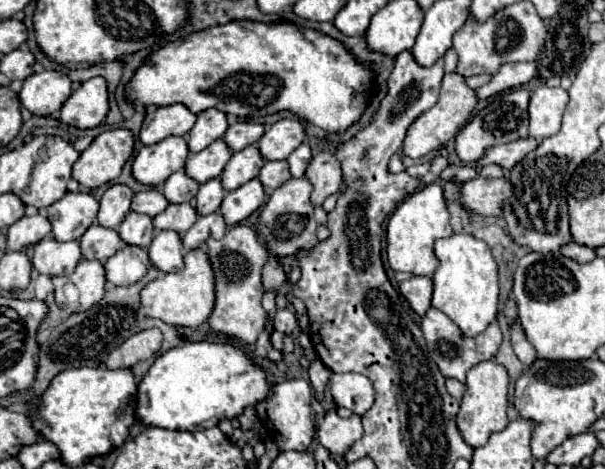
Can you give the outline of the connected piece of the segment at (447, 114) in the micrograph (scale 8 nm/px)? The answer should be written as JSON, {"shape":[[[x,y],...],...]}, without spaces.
{"shape":[[[456,71],[454,73],[446,73],[444,81],[442,81],[442,91],[440,91],[438,103],[432,109],[428,109],[426,113],[422,113],[410,125],[410,129],[406,133],[406,141],[404,141],[402,153],[412,157],[412,159],[420,159],[426,153],[430,153],[432,149],[440,149],[446,141],[450,141],[460,131],[460,127],[466,125],[466,121],[470,119],[476,103],[478,103],[476,91],[466,85],[466,79],[460,73],[456,73]]]}

